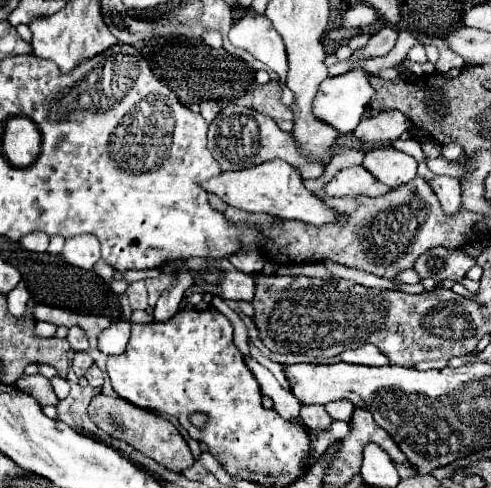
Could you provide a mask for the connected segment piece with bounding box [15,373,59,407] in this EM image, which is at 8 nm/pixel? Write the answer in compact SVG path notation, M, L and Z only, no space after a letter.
M39 373L37 375L23 375L23 377L17 379L15 385L17 385L17 389L23 389L25 393L33 393L43 407L59 403L57 395L53 393L53 387L51 387L49 379L39 375Z

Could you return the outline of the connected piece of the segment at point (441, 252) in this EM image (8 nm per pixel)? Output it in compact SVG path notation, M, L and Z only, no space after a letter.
M435 247L423 253L421 257L417 257L413 269L421 279L429 277L433 281L441 281L441 279L461 281L473 265L475 265L475 259L461 255L459 249Z

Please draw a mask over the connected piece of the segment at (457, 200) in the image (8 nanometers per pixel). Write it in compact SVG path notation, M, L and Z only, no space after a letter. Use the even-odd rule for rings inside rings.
M435 177L429 183L441 201L443 213L447 217L457 215L461 209L461 183L457 179L451 179L451 177Z

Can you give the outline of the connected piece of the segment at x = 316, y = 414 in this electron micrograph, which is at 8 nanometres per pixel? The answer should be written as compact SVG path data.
M323 405L301 407L301 421L313 431L327 431L333 425L333 419L327 415Z

